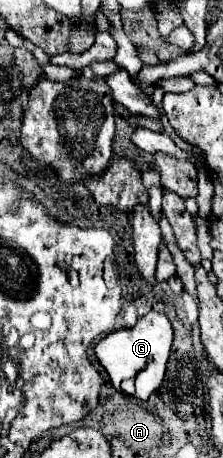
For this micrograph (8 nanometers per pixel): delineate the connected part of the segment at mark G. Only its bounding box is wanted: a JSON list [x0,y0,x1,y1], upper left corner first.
[93,312,173,400]

